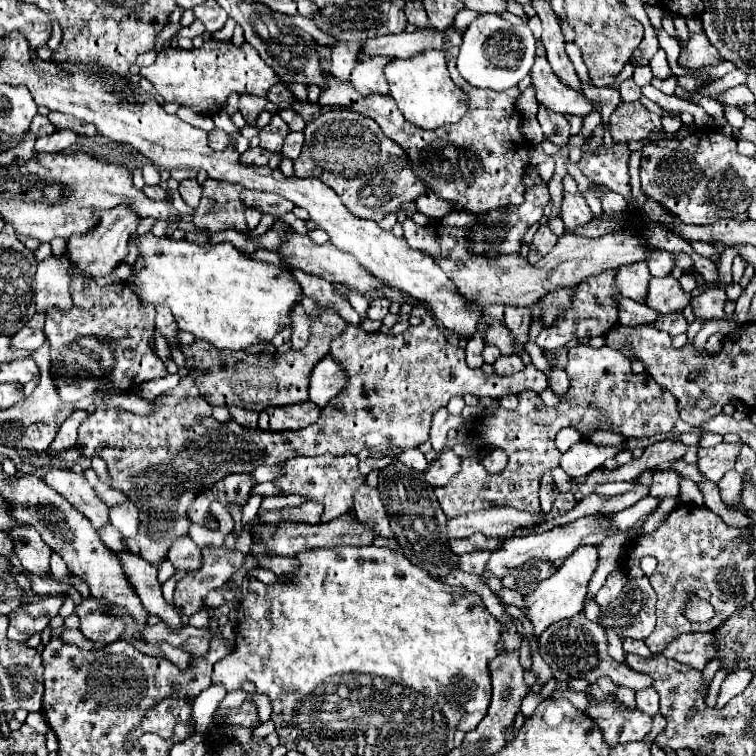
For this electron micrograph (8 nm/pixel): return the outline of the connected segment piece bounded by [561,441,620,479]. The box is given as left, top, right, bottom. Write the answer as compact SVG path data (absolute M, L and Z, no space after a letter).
M579 441L561 455L561 469L573 479L583 477L599 469L607 459L614 457L619 451L620 449L616 447L598 446Z

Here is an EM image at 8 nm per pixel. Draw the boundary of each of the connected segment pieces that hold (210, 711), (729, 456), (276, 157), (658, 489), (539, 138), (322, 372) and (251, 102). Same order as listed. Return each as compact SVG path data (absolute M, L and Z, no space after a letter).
M211 685L209 689L205 689L203 693L199 693L195 697L193 717L195 717L199 731L203 731L203 727L213 725L213 715L215 715L215 711L217 711L217 707L225 695L227 695L227 689L223 685Z
M719 443L709 449L701 447L697 451L697 467L701 475L717 483L729 469L733 469L741 447L743 443Z
M251 147L247 149L245 153L241 153L241 161L243 163L249 163L249 165L269 165L269 167L279 167L281 163L281 153L271 153L271 151L265 151L261 147Z
M655 471L653 483L651 483L651 497L665 499L665 497L677 497L679 495L679 477L675 471Z
M536 117L524 118L521 125L523 135L532 145L539 145L544 141L545 137Z
M331 355L321 359L317 367L313 367L309 377L309 401L317 407L325 407L341 391L345 385L345 371L337 363L333 363Z
M241 95L237 109L239 109L239 113L245 117L245 121L247 121L249 125L253 125L253 123L257 121L259 113L263 111L263 101L257 99L255 95Z

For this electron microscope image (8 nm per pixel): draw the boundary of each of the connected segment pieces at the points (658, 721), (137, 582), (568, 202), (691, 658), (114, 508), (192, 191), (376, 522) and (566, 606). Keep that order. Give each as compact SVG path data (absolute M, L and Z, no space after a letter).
M655 715L655 717L653 717L653 727L651 727L651 731L647 733L647 737L643 737L643 741L651 745L653 739L655 739L663 729L665 729L665 719L663 719L661 715Z
M117 551L117 555L127 573L127 581L139 595L145 611L149 611L149 615L157 615L161 623L165 623L169 629L173 631L181 629L183 627L181 615L171 605L167 605L161 595L161 583L157 581L157 571L153 571L153 567L145 563L145 559L129 551Z
M563 193L561 219L563 219L567 231L573 231L577 225L585 225L591 221L591 211L589 211L585 197L581 193L577 193L577 195Z
M685 633L663 651L665 657L697 669L703 669L709 661L713 661L715 653L717 641L713 633Z
M125 501L117 505L107 505L109 509L109 523L121 531L123 537L137 535L137 509Z
M185 179L179 183L179 193L181 193L183 201L195 209L201 199L201 185L197 183L197 179Z
M367 483L353 495L353 511L361 523L371 525L379 535L393 537L393 531L389 527L389 519L385 513L385 507L381 503L379 491L367 487Z
M593 545L579 547L565 559L565 563L555 571L555 575L541 581L535 591L525 595L525 599L523 599L525 607L521 611L531 621L535 637L539 637L541 631L545 631L545 627L549 627L561 619L569 619L575 613L583 611L583 601L587 595L587 583L593 577L593 571L597 569L597 559L599 559L597 547L593 547Z

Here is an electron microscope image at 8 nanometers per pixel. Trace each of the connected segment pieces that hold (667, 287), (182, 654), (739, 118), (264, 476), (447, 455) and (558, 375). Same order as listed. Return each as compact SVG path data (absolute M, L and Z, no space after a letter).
M663 277L663 279L651 279L649 283L649 295L647 305L653 307L659 313L675 313L683 311L689 305L691 293L685 293L675 277Z
M163 643L161 645L161 651L163 651L163 655L167 657L167 659L171 659L173 663L177 663L179 667L189 667L189 661L191 661L191 653L187 653L183 647L171 647L171 645L167 645L167 643Z
M724 106L724 116L732 127L737 129L741 129L743 127L745 115L737 107Z
M257 467L257 471L253 471L253 475L255 475L257 483L263 483L263 481L273 481L273 479L281 477L283 473L277 467Z
M445 449L445 451L437 453L431 467L423 471L423 479L433 487L445 485L445 483L449 483L451 475L457 473L459 465L461 465L461 459L451 449Z
M559 369L557 371L549 371L549 379L551 379L551 389L553 393L559 397L559 399L565 399L567 391L569 391L569 377L565 373L565 369Z

